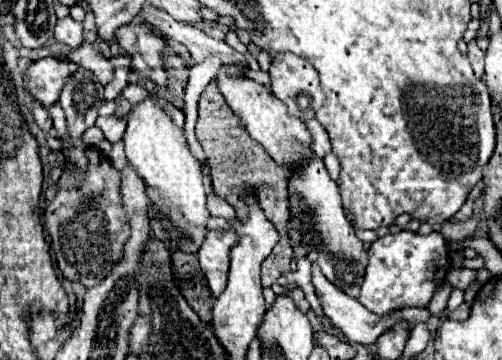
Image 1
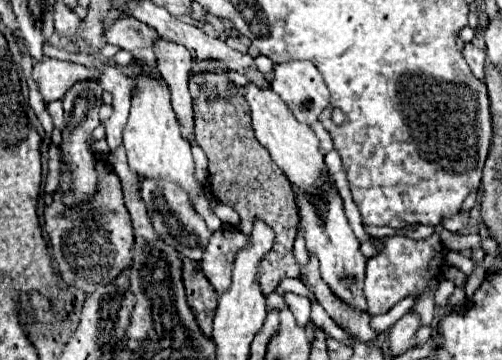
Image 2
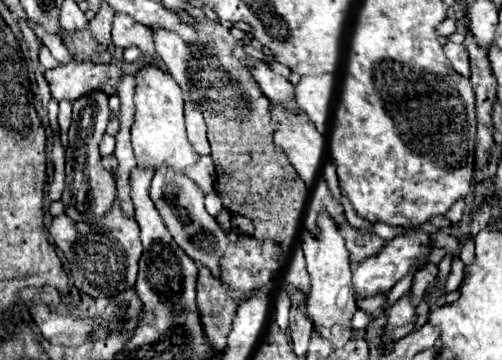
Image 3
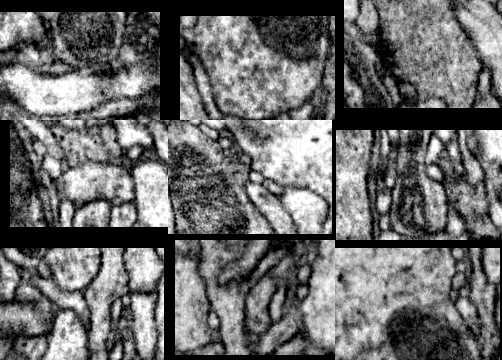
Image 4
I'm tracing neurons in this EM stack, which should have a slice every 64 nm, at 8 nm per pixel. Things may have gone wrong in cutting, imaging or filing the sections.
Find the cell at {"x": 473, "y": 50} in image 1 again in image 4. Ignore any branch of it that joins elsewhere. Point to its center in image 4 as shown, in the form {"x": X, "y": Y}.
{"x": 466, "y": 307}

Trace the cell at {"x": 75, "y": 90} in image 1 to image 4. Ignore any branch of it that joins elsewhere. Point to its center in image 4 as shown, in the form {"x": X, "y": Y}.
{"x": 419, "y": 203}

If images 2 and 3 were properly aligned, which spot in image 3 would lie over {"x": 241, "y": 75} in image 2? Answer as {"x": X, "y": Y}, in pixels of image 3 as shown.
{"x": 255, "y": 80}

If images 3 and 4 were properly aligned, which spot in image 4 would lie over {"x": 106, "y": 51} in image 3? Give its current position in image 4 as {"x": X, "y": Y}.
{"x": 107, "y": 155}

